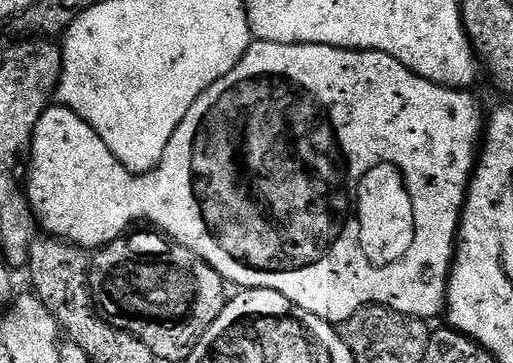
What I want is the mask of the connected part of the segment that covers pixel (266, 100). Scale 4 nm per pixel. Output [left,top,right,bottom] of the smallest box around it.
[25,40,485,324]

